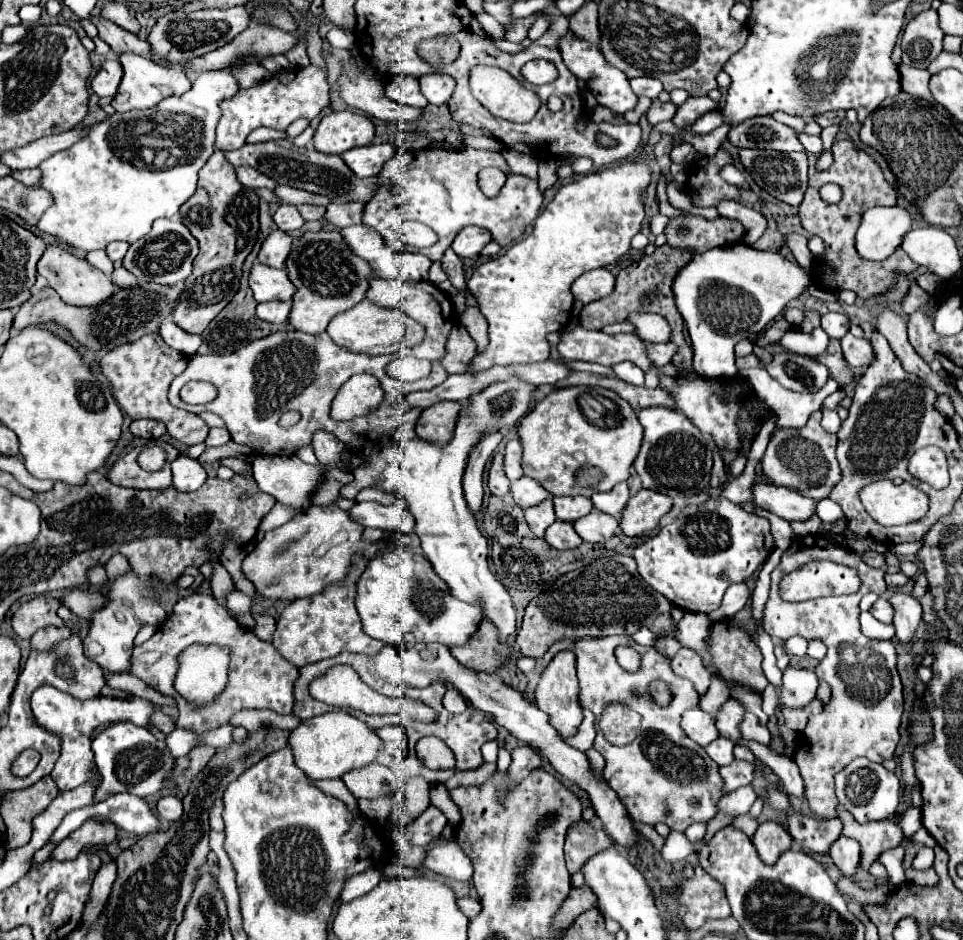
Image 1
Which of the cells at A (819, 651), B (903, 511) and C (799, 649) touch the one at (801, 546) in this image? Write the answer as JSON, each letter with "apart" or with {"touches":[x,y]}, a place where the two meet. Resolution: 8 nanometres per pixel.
{"A":{"touches":[823,644]},"B":"apart","C":{"touches":[794,636]}}

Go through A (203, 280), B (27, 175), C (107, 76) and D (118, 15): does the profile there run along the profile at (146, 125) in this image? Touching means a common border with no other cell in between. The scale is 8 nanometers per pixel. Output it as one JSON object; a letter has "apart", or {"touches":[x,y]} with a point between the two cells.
{"A":{"touches":[196,181]},"B":{"touches":[41,175]},"C":"apart","D":"apart"}

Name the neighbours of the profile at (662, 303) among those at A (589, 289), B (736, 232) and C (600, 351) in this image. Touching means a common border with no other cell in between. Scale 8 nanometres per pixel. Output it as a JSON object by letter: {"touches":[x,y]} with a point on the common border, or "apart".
{"A":{"touches":[604,296]},"B":{"touches":[679,249]},"C":{"touches":[584,326]}}

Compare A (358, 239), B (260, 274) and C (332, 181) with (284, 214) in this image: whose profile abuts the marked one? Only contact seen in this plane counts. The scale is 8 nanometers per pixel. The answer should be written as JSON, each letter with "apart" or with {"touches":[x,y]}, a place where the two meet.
{"A":"apart","B":"apart","C":"apart"}

